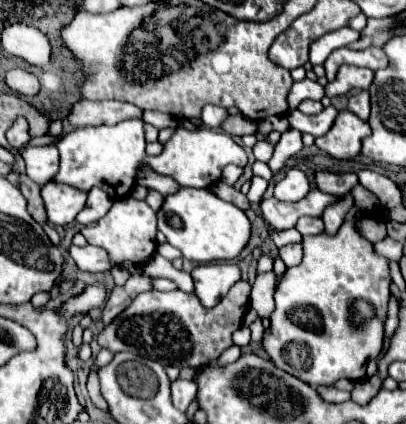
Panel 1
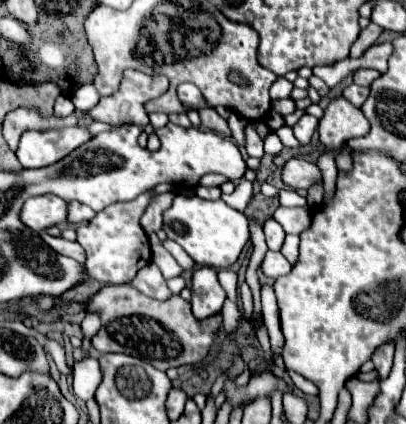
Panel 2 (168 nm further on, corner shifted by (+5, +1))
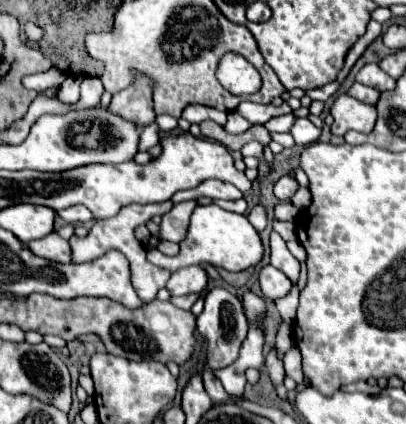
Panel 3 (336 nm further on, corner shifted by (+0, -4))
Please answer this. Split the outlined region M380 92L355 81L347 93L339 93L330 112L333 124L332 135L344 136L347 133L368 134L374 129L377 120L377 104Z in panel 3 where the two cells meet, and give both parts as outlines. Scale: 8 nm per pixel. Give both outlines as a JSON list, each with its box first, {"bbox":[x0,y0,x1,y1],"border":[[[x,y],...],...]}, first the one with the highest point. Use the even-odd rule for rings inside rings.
[{"bbox":[347,81,380,105],"border":[[[358,81],[352,84],[347,93],[349,96],[352,96],[352,98],[356,98],[356,100],[370,105],[377,104],[380,97],[380,92],[378,90],[371,88],[371,86],[364,86],[364,84],[360,84]]]},{"bbox":[330,92,377,136],"border":[[[338,92],[331,107],[334,117],[330,128],[332,135],[344,136],[351,132],[368,134],[374,129],[377,120],[375,105],[364,104],[348,93]]]}]

